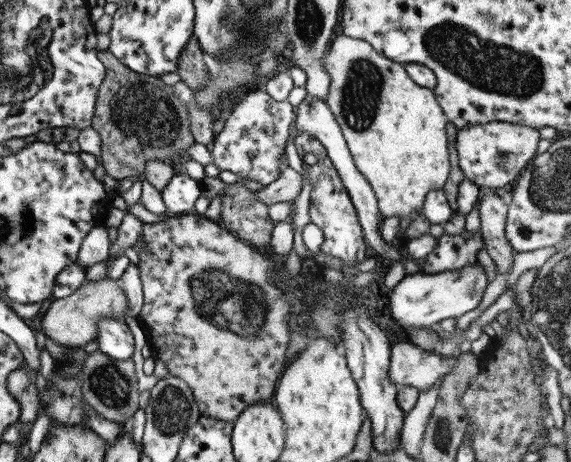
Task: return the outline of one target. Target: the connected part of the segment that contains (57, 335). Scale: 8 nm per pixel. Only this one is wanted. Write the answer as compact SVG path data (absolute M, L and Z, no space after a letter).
M102 278L100 280L88 280L70 295L55 299L42 317L42 330L44 336L62 344L63 346L86 345L98 338L100 319L116 319L126 324L126 311L131 310L127 295L121 288L119 280Z

